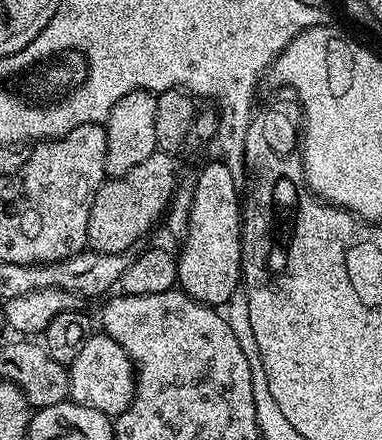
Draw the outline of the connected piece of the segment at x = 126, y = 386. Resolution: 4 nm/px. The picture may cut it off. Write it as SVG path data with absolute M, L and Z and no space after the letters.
M95 334L88 338L88 343L80 350L79 356L68 366L70 374L70 395L69 399L80 402L84 406L96 406L104 414L111 418L117 418L121 412L128 410L136 391L136 369L134 361L112 337L105 334Z

